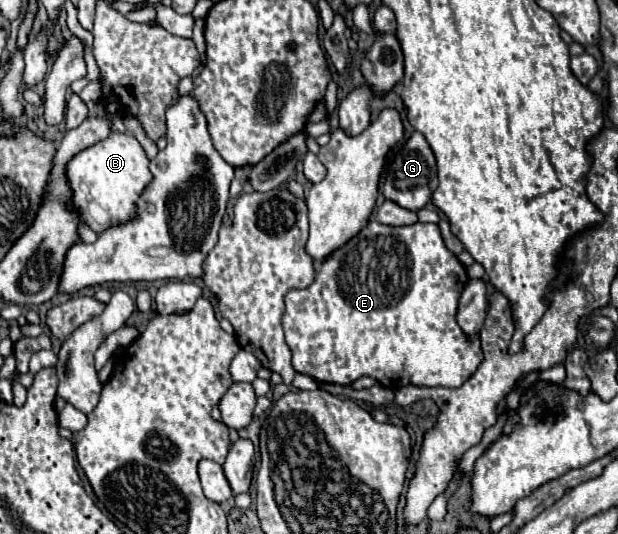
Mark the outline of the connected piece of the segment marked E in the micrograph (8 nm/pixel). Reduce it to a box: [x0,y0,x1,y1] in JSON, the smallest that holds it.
[281,220,483,390]

